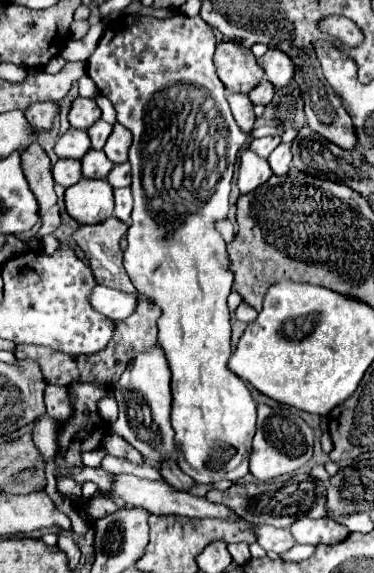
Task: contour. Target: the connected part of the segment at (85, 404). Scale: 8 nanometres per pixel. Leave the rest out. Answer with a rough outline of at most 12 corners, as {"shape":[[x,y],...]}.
{"shape":[[67,386],[71,416],[57,422],[55,478],[83,466],[81,454],[101,448],[109,424],[97,402],[111,388]]}

